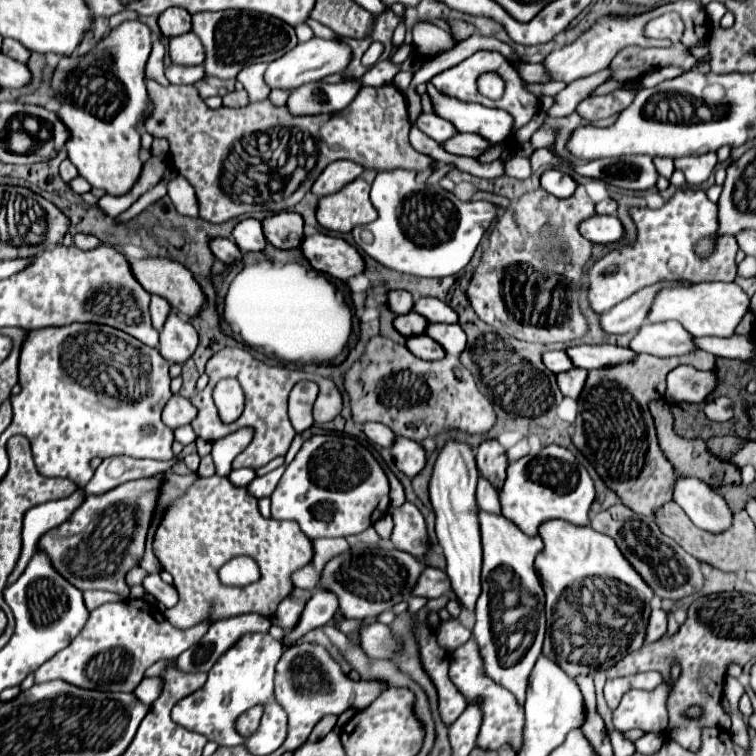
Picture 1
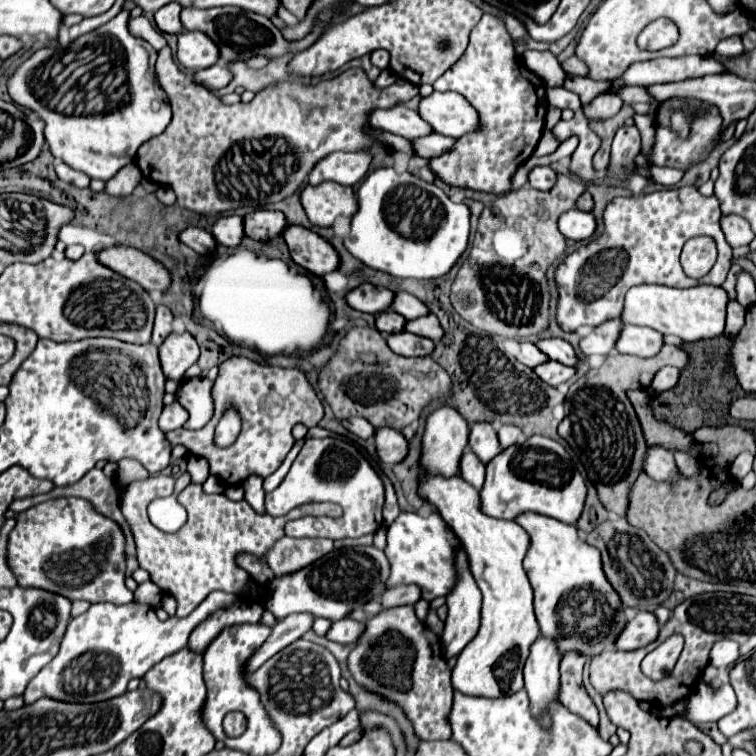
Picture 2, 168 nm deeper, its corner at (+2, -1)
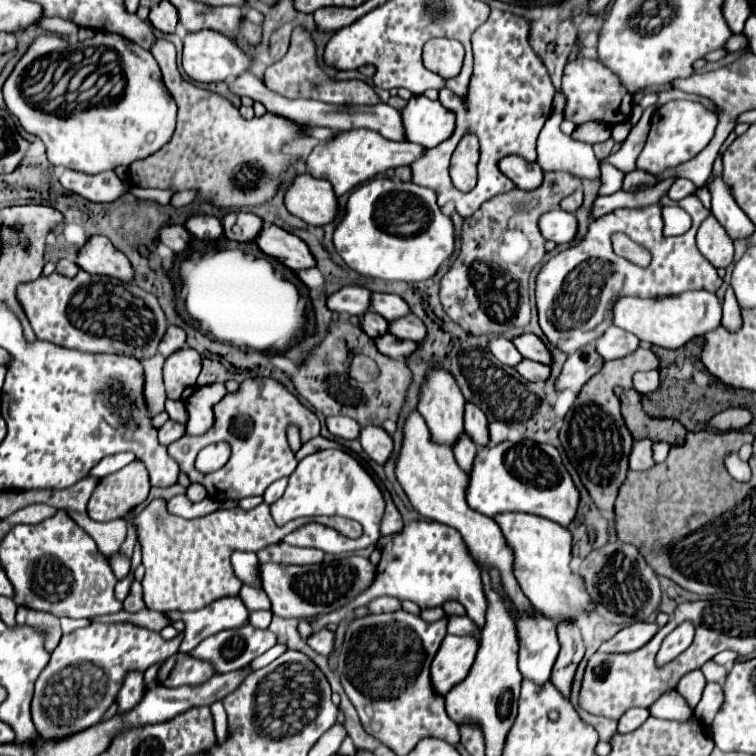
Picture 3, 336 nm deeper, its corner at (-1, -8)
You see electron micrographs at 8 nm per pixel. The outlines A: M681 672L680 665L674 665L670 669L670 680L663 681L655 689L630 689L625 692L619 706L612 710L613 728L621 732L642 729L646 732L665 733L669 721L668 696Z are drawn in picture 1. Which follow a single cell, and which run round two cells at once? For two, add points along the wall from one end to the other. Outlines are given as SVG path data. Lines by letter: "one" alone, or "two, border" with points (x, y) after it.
A: one

